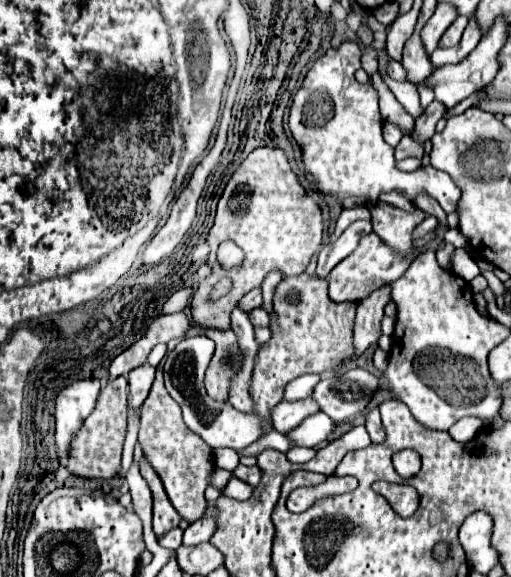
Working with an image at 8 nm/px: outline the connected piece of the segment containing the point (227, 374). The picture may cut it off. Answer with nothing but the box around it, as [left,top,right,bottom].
[187,326,243,400]

